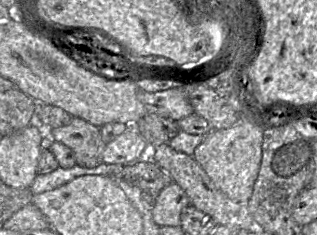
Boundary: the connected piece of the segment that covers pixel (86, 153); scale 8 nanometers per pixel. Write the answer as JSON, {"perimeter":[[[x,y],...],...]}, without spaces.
{"perimeter":[[[72,117],[66,125],[52,128],[50,140],[69,147],[75,156],[76,164],[94,168],[102,163],[106,144],[100,135],[100,128],[77,117]]]}

